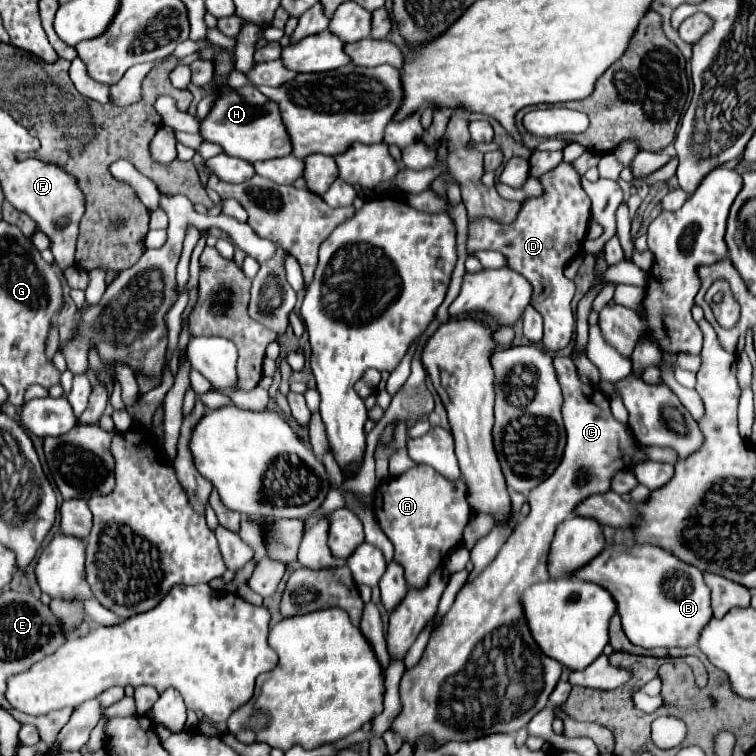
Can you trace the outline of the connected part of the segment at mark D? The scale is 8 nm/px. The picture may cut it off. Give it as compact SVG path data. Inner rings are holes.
M560 162L556 168L550 172L542 174L538 178L542 182L544 194L538 198L526 198L520 204L520 212L516 220L511 224L498 224L490 218L476 218L468 222L468 240L466 240L466 250L468 254L476 254L480 250L498 250L506 256L508 268L516 270L522 274L534 288L532 294L532 306L542 314L544 318L544 338L542 344L550 352L558 352L564 348L574 332L574 314L572 314L572 298L574 298L574 282L564 276L564 268L577 254L580 254L582 242L586 240L586 230L588 230L588 220L590 220L590 198L586 196L582 184L580 184L580 174L568 164Z

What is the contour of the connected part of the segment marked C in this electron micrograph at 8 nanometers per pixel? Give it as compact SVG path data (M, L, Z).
M556 356L554 368L564 398L566 448L562 462L548 480L528 494L530 514L518 520L494 562L462 586L452 608L434 628L420 662L404 670L400 680L402 710L390 730L410 746L418 746L424 736L430 738L428 748L436 750L454 740L472 742L490 734L514 734L548 706L562 664L546 656L532 638L520 596L528 586L550 580L546 570L550 542L556 526L570 516L574 506L592 494L608 492L610 478L618 470L632 470L634 462L644 460L644 454L634 446L632 430L612 416L606 394L598 386L582 384L570 358Z

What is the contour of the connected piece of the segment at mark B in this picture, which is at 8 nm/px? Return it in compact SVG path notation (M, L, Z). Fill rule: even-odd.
M608 546L574 576L596 582L614 596L628 640L642 648L694 646L700 638L700 632L712 618L710 590L704 584L702 572L676 560L674 554L668 554L658 546ZM676 574L680 574L680 586L670 586L668 596L664 592L666 580L674 578Z

